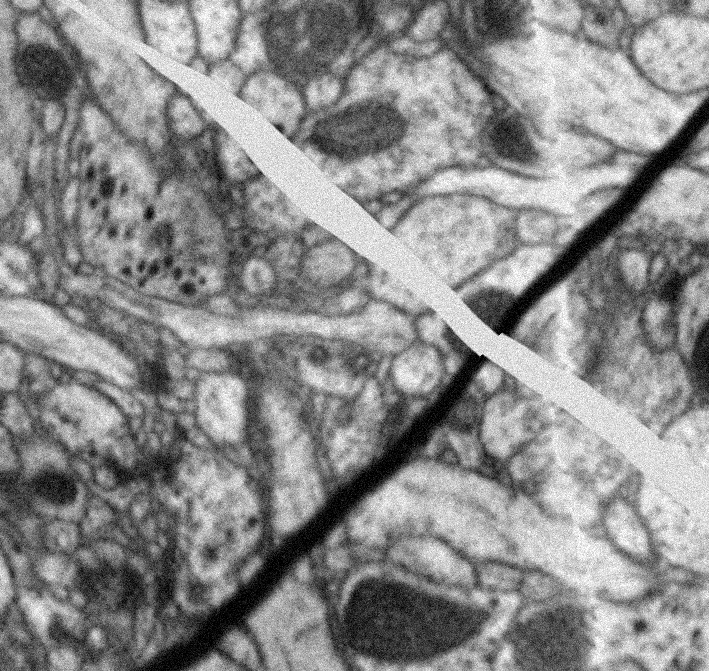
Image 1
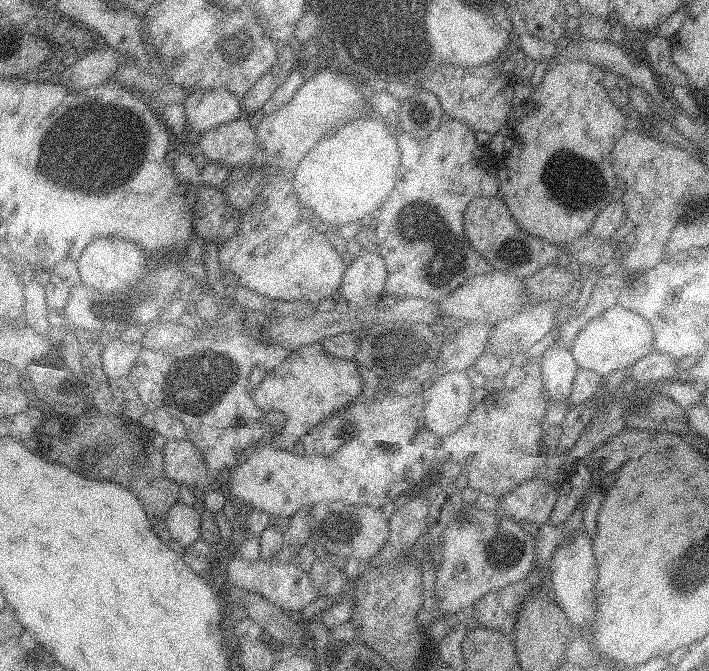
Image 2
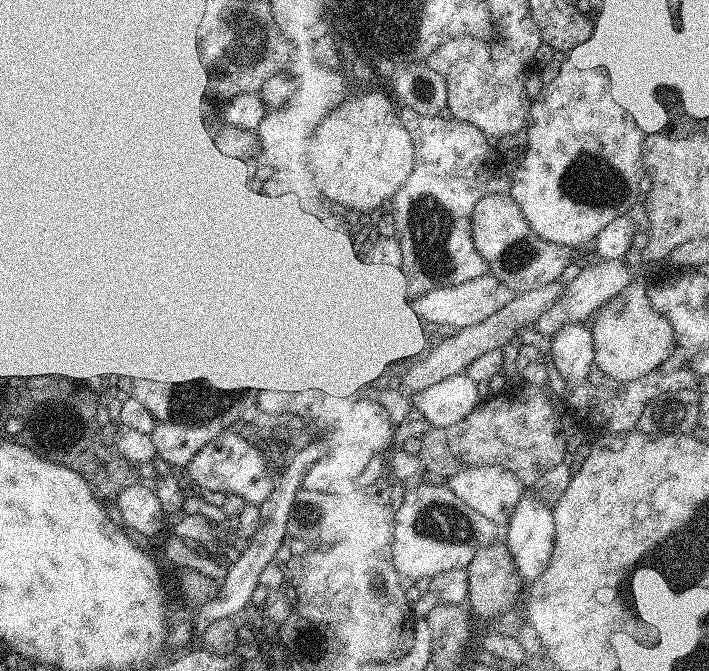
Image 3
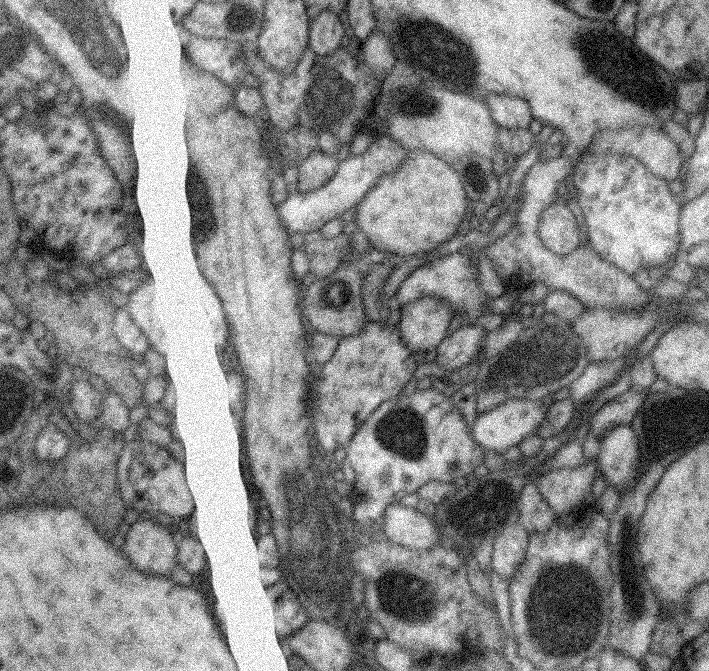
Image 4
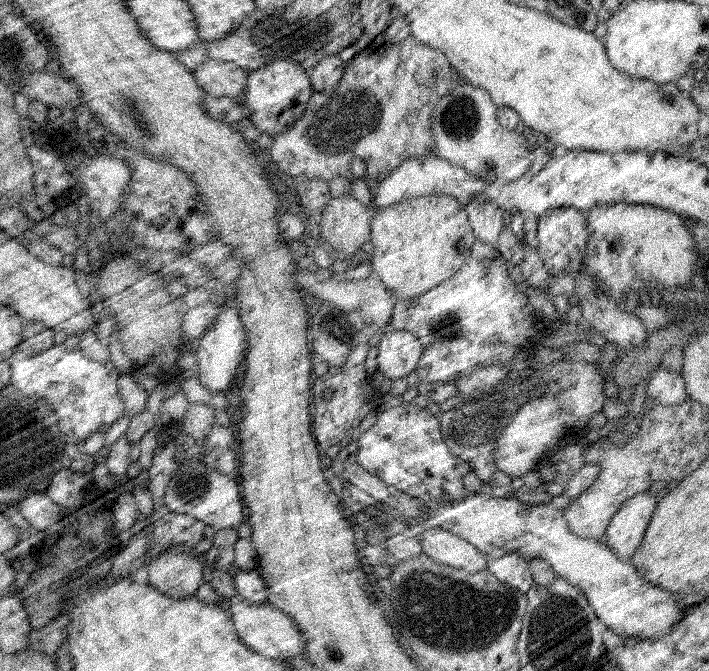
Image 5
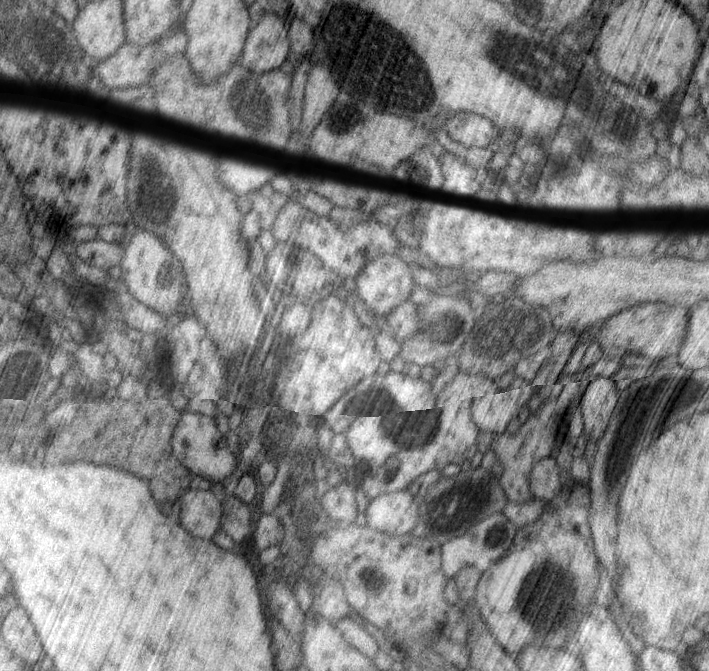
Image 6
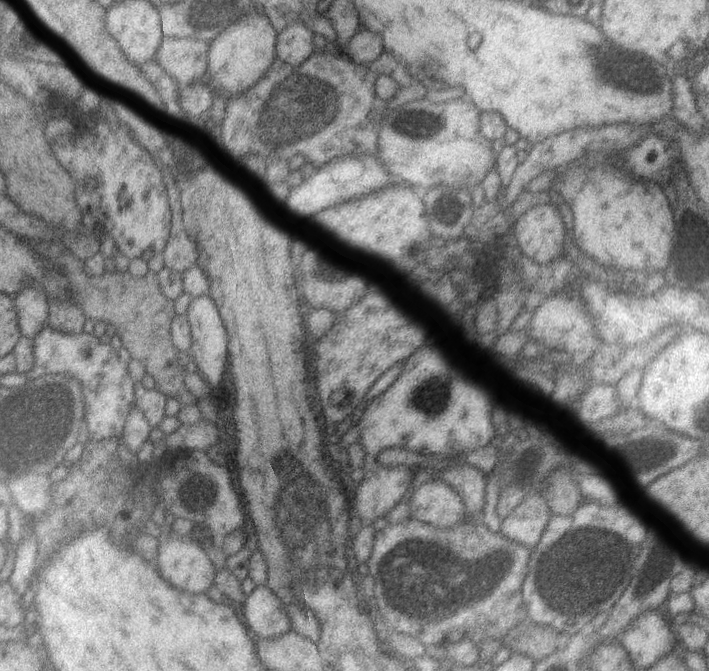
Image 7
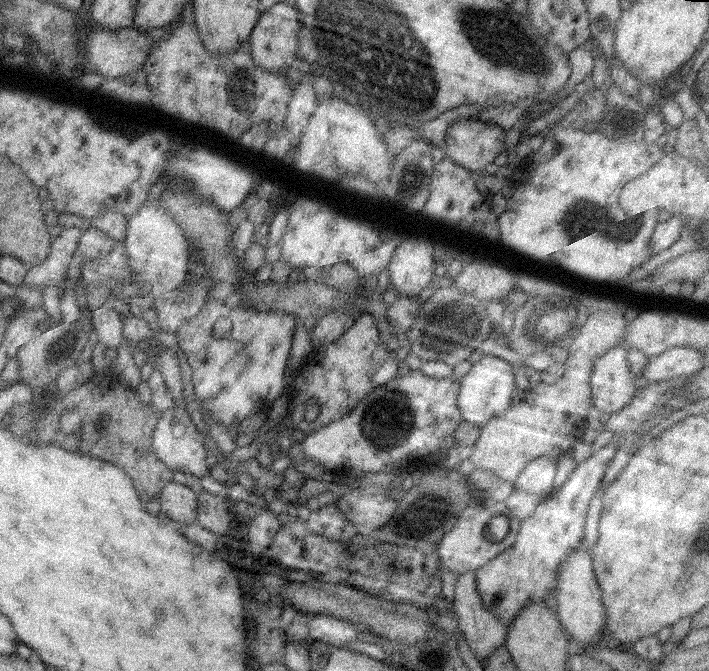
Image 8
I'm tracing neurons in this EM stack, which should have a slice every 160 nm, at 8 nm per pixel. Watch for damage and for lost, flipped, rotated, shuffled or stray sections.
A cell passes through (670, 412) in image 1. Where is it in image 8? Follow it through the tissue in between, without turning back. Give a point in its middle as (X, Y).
(538, 476)

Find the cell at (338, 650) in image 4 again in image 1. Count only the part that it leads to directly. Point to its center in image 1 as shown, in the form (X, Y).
(236, 642)

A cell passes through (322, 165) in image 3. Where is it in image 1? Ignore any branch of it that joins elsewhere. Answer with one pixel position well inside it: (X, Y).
(447, 239)

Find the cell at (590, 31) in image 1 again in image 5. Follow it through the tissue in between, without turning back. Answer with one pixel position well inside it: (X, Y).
(564, 4)

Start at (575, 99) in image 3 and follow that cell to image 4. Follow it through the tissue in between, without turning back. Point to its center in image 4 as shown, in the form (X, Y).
(630, 220)

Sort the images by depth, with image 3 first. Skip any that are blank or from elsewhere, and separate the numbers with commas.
3, 2, 8, 6, 4, 7, 5, 1

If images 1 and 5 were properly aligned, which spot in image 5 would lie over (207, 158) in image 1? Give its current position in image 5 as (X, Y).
(240, 130)

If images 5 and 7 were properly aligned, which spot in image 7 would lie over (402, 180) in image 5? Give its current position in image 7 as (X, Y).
(357, 186)

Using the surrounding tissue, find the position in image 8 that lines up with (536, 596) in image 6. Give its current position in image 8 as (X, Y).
(538, 584)

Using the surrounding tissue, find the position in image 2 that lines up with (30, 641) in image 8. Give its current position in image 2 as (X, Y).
(57, 657)

